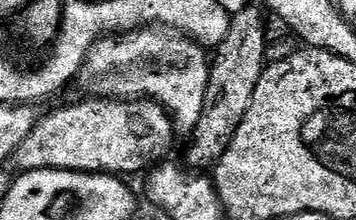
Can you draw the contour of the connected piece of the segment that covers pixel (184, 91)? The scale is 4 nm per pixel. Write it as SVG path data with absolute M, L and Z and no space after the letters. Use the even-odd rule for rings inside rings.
M160 28L131 30L128 34L100 38L84 57L84 66L80 69L78 82L93 90L91 93L96 96L129 100L152 99L154 102L159 102L172 118L175 129L181 135L182 133L184 136L191 135L202 116L202 108L206 100L210 58L205 47L197 46L195 42L187 40L180 40L180 43L176 43L172 38L175 37L171 33ZM154 62L162 62L166 66L161 70L156 70Z

